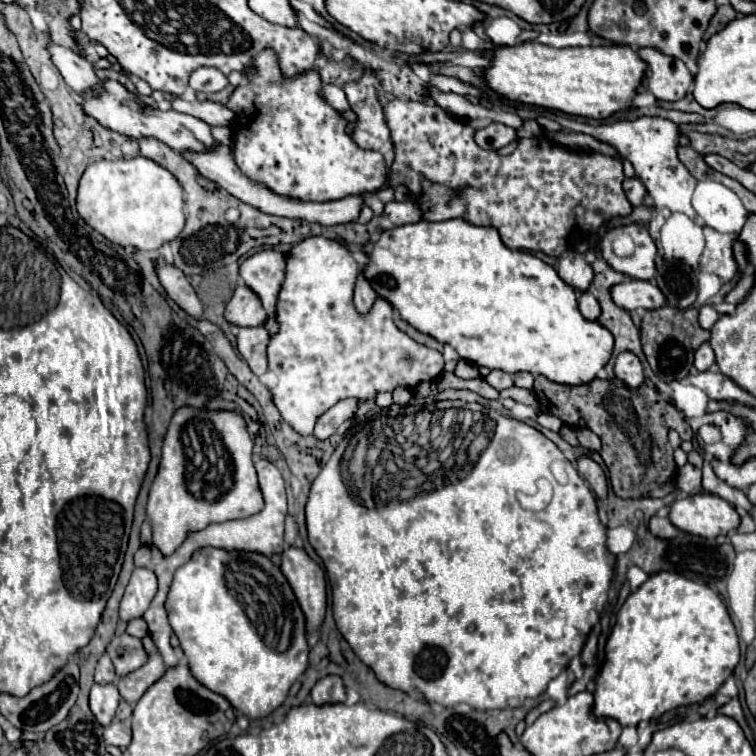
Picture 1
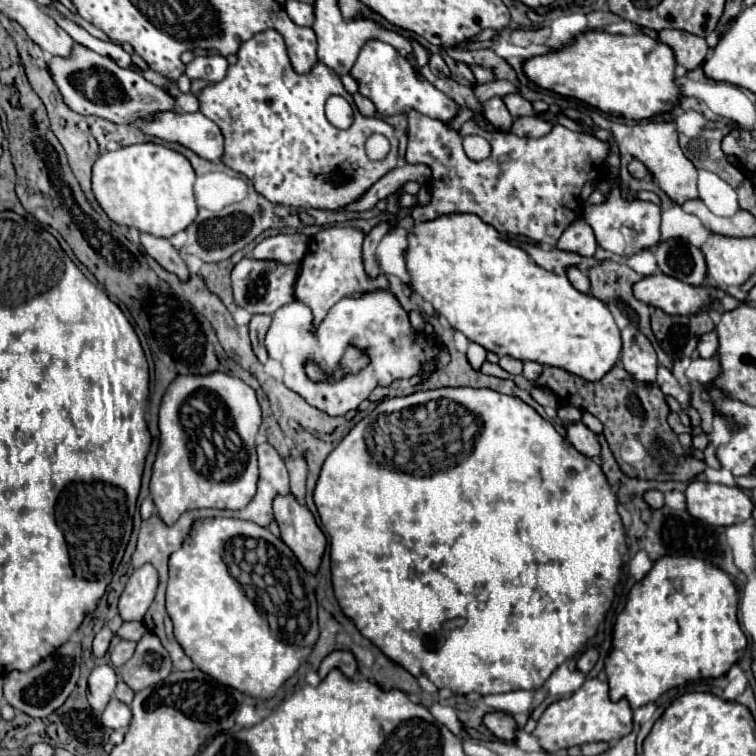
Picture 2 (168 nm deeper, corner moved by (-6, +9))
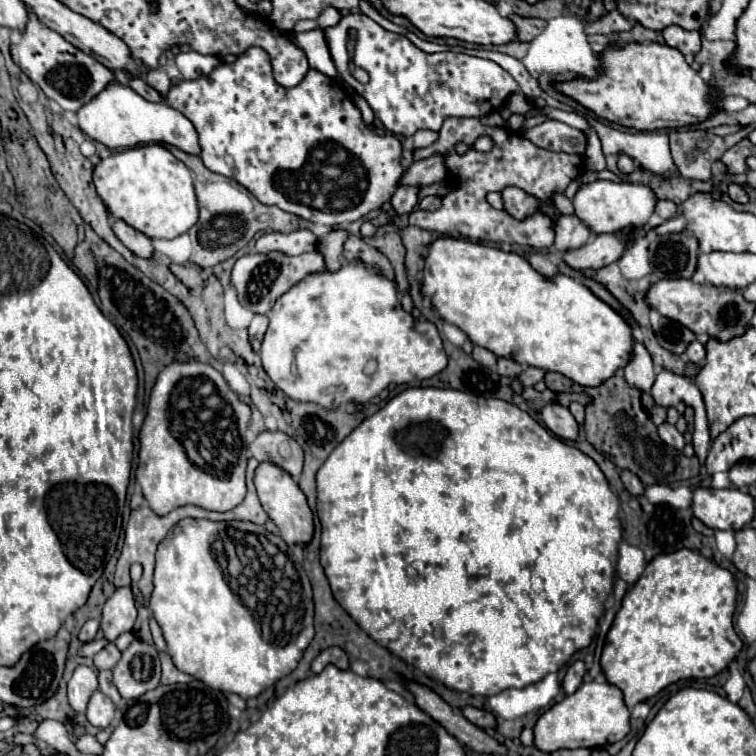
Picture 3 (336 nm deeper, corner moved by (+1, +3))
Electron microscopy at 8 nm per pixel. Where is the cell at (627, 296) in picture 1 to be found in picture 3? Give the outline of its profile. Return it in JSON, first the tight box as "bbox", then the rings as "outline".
{"bbox":[645,279,755,341],"outline":[[[663,279],[651,285],[649,295],[645,295],[645,301],[649,307],[657,309],[663,317],[669,317],[687,329],[691,329],[695,335],[707,333],[709,337],[727,341],[745,331],[745,327],[751,321],[751,315],[755,313],[755,303],[747,303],[741,295],[741,291],[733,291],[727,287],[713,287],[713,285],[697,285],[691,279]]]}

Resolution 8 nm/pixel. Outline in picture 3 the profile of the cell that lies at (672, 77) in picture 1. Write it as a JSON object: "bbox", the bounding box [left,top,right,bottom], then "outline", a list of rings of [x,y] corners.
{"bbox":[663,27,701,53],"outline":[[[667,27],[663,31],[663,39],[669,47],[681,51],[681,53],[699,53],[701,51],[701,35],[699,31],[685,31],[681,27]]]}

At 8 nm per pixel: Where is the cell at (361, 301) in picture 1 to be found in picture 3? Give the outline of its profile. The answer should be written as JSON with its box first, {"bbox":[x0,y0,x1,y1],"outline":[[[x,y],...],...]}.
{"bbox":[391,187,417,215],"outline":[[[399,187],[395,193],[393,193],[393,199],[391,199],[391,205],[393,205],[393,211],[397,215],[405,215],[405,213],[411,213],[413,207],[417,205],[417,187]]]}

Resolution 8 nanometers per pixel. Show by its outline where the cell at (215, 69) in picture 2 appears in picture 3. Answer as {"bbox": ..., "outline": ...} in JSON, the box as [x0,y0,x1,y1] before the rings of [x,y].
{"bbox":[175,51,219,79],"outline":[[[187,51],[187,53],[179,53],[175,57],[177,67],[181,71],[181,75],[185,79],[197,79],[201,75],[205,75],[205,69],[215,69],[219,65],[219,59],[213,55],[201,55],[195,51]]]}

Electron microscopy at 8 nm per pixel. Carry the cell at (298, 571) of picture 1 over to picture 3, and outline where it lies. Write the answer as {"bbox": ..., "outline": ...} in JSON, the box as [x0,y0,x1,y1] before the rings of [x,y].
{"bbox":[255,463,315,547],"outline":[[[261,463],[255,471],[255,487],[257,487],[257,495],[259,495],[259,501],[265,509],[265,513],[279,527],[279,533],[285,539],[285,543],[307,547],[315,535],[313,513],[305,501],[303,491],[297,487],[297,483],[283,469],[279,469],[271,463]]]}

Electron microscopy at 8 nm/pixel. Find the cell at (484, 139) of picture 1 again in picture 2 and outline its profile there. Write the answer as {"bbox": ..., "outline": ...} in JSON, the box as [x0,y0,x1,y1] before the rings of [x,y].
{"bbox":[512,117,554,137],"outline":[[[518,117],[512,125],[512,133],[520,135],[520,137],[542,137],[546,133],[550,133],[550,129],[554,127],[552,121],[546,121],[542,117]]]}

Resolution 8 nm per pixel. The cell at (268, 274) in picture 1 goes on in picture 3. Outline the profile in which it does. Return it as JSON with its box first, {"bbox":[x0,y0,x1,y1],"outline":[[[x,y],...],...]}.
{"bbox":[255,229,317,255],"outline":[[[305,229],[293,233],[265,233],[255,243],[257,253],[281,251],[285,255],[301,255],[305,251],[315,251],[315,249],[317,249],[317,237]]]}

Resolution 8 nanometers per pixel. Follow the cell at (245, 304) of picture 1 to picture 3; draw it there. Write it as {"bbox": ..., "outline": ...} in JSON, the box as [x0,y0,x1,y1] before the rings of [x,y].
{"bbox":[231,251,323,315],"outline":[[[271,251],[271,253],[249,253],[243,255],[235,261],[233,271],[231,271],[231,285],[237,291],[239,303],[253,311],[253,313],[261,313],[267,315],[273,307],[273,303],[285,293],[289,291],[289,287],[295,287],[301,279],[305,279],[305,275],[321,271],[323,269],[323,255],[319,251],[311,251],[311,253],[303,253],[297,257],[289,257],[283,255],[279,251]]]}

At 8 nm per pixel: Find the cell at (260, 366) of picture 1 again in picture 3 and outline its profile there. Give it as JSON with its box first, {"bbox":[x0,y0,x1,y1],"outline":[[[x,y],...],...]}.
{"bbox":[249,315,269,353],"outline":[[[255,315],[251,325],[249,325],[249,343],[251,343],[251,349],[257,353],[259,351],[259,345],[261,345],[261,339],[263,339],[263,333],[267,329],[267,323],[269,319],[265,315]]]}

